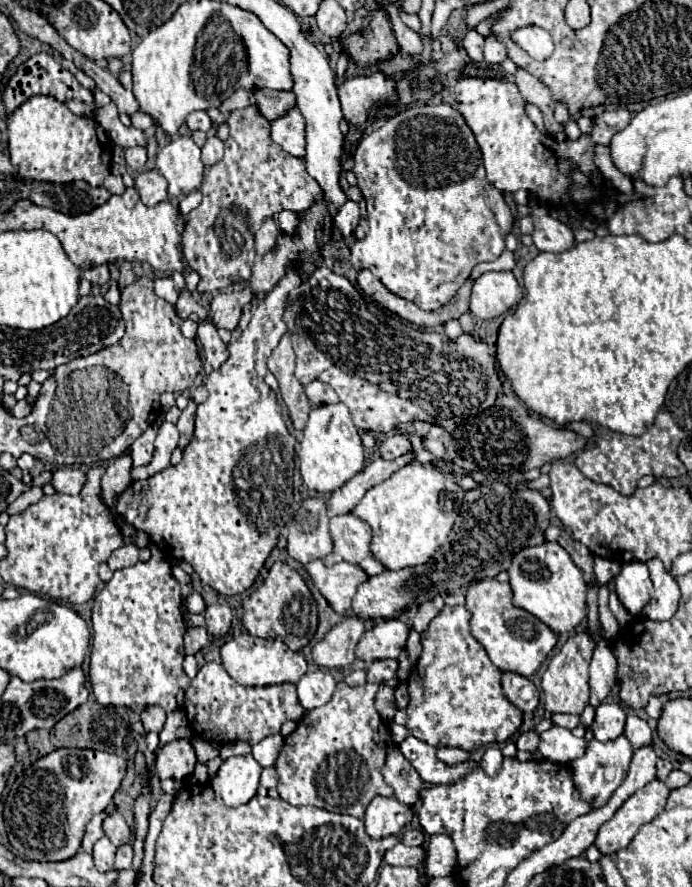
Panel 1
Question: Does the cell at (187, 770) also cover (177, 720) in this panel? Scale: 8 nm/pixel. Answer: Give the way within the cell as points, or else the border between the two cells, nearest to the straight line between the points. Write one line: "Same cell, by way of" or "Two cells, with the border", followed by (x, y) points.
Two cells, with the border (154, 756), (158, 755), (158, 753), (162, 750), (162, 747), (169, 744), (169, 742), (174, 742), (175, 740), (180, 739), (191, 741)

